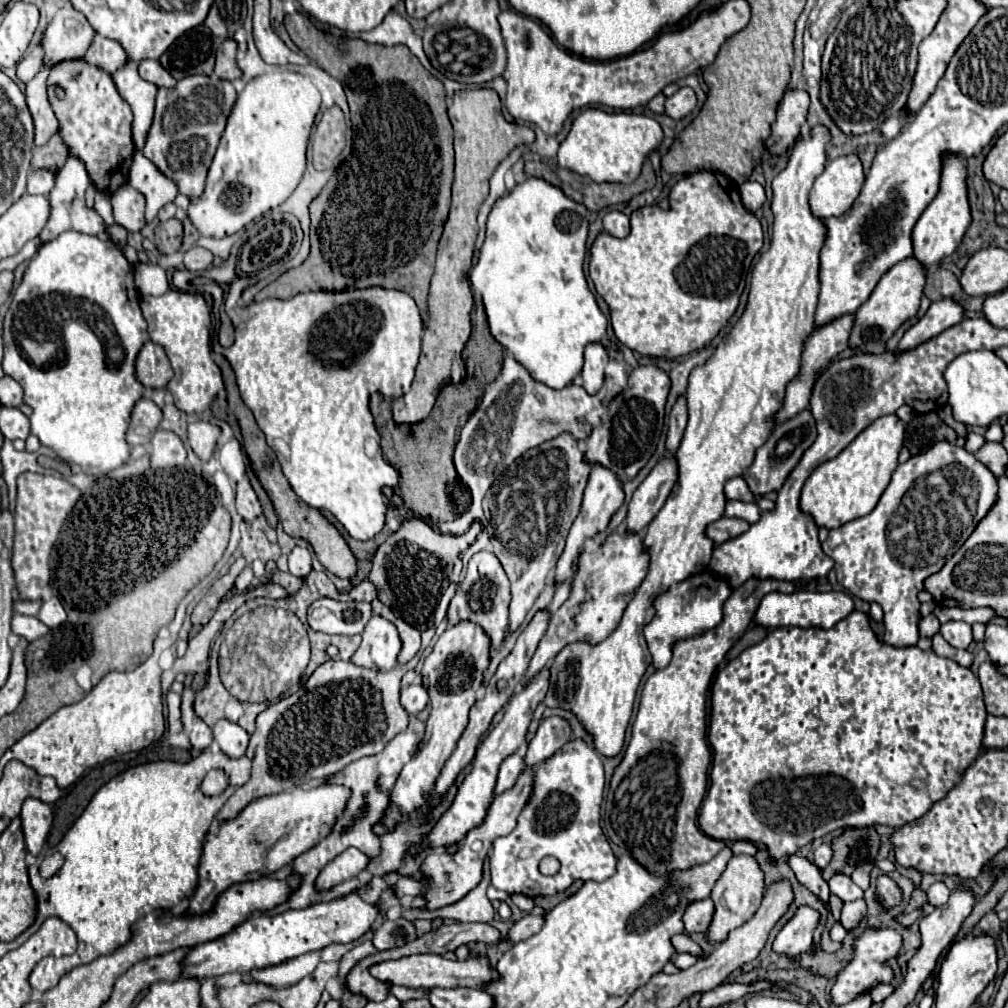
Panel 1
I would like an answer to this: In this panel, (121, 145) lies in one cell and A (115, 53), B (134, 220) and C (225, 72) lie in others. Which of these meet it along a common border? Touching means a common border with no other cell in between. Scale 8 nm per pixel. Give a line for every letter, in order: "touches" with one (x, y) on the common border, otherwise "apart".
A: touches (97, 66)
B: touches (118, 189)
C: apart

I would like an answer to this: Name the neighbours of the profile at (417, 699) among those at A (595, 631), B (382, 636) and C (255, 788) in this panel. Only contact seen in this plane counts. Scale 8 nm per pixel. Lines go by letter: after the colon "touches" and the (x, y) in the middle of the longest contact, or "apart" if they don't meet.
A: apart
B: apart
C: touches (402, 704)

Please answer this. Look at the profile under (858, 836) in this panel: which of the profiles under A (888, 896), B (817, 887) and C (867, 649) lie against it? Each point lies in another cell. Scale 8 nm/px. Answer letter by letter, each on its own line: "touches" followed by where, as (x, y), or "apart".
A: apart
B: touches (823, 876)
C: touches (859, 827)

